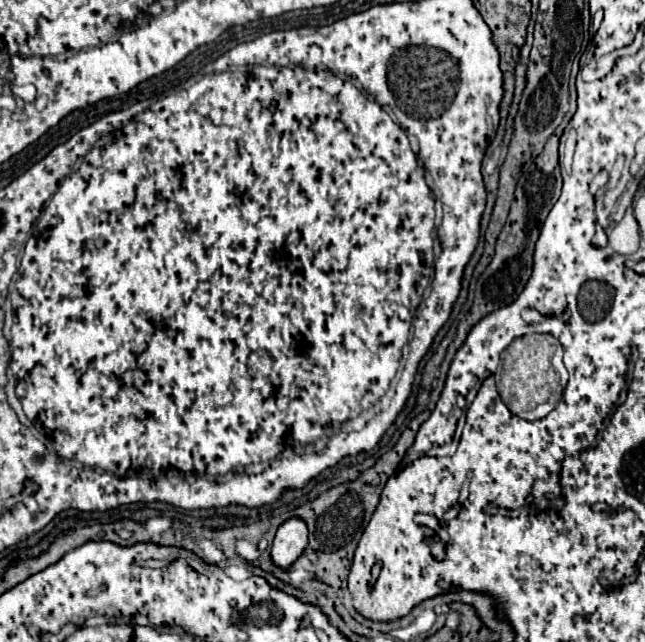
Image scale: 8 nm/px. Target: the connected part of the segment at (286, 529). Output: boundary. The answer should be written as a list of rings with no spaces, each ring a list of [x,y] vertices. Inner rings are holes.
[[[288,519],[284,525],[278,527],[278,533],[274,537],[270,557],[272,563],[280,569],[288,569],[294,565],[294,561],[302,555],[302,551],[308,545],[308,529],[304,527],[302,519]]]

